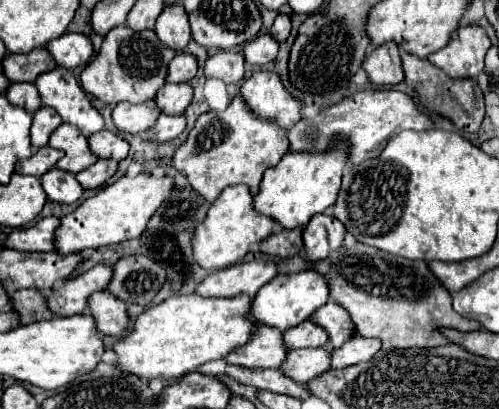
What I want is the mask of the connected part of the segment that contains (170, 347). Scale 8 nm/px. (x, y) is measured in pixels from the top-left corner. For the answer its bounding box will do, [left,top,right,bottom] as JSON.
[112,295,254,381]

